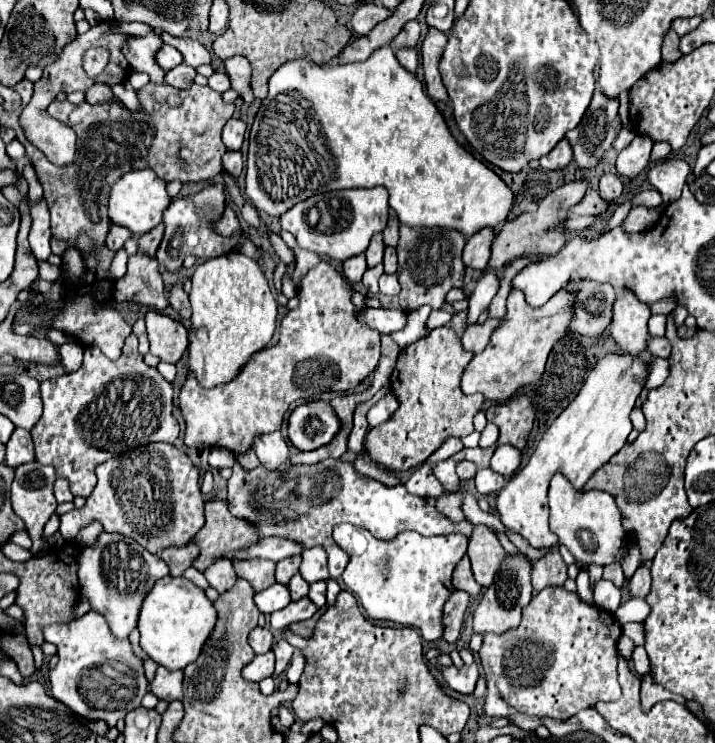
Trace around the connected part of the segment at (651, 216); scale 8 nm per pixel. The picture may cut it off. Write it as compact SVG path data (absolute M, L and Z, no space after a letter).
M635 207L629 211L625 221L621 223L621 229L625 233L641 233L649 227L653 227L661 217L661 211L649 211L645 207Z

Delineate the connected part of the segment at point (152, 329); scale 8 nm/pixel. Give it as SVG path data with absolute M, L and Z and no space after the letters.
M147 311L145 323L151 341L151 353L157 355L161 361L177 363L189 343L187 329L183 327L183 323L167 315L159 315L157 311Z

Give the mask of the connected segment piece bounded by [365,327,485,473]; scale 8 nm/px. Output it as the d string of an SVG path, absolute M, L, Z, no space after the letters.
M451 327L433 329L427 337L405 347L391 375L391 389L397 393L397 413L367 433L369 457L389 471L403 473L415 463L429 459L447 437L465 437L473 431L473 415L483 407L485 397L461 393L459 379L473 353L465 351Z

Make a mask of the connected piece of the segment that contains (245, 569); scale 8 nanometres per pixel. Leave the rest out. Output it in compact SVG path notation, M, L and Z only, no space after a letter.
M253 559L253 561L235 561L235 573L241 579L247 579L255 591L263 591L275 583L273 569L275 563L267 559Z

